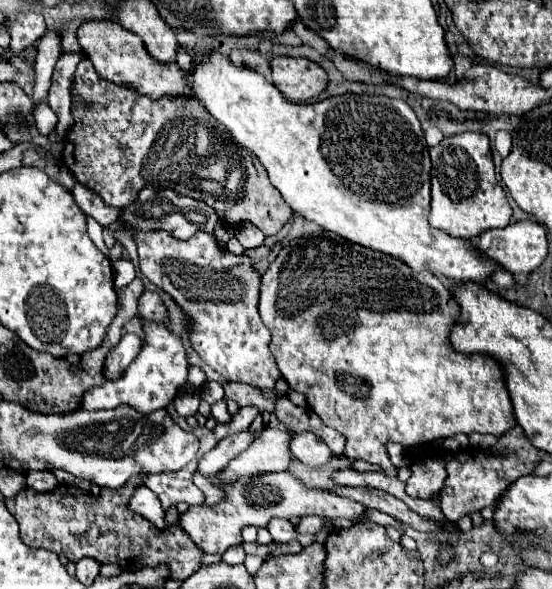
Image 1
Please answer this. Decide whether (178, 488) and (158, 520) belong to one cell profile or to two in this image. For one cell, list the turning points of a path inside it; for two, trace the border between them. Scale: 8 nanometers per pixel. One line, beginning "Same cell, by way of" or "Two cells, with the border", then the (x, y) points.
Two cells, with the border (144, 485), (148, 486), (149, 488), (152, 488), (152, 491), (155, 491), (158, 494), (158, 497), (161, 499), (162, 507), (164, 508), (165, 512)

